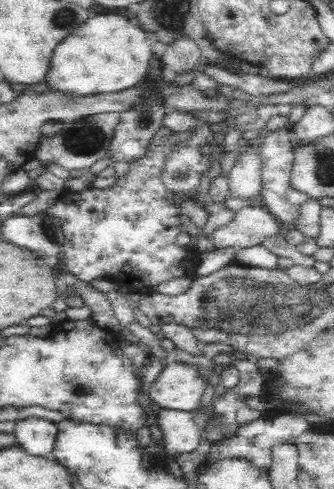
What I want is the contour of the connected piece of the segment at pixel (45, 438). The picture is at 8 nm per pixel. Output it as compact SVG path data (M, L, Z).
M35 416L16 421L17 444L32 456L50 457L58 434L57 423Z

